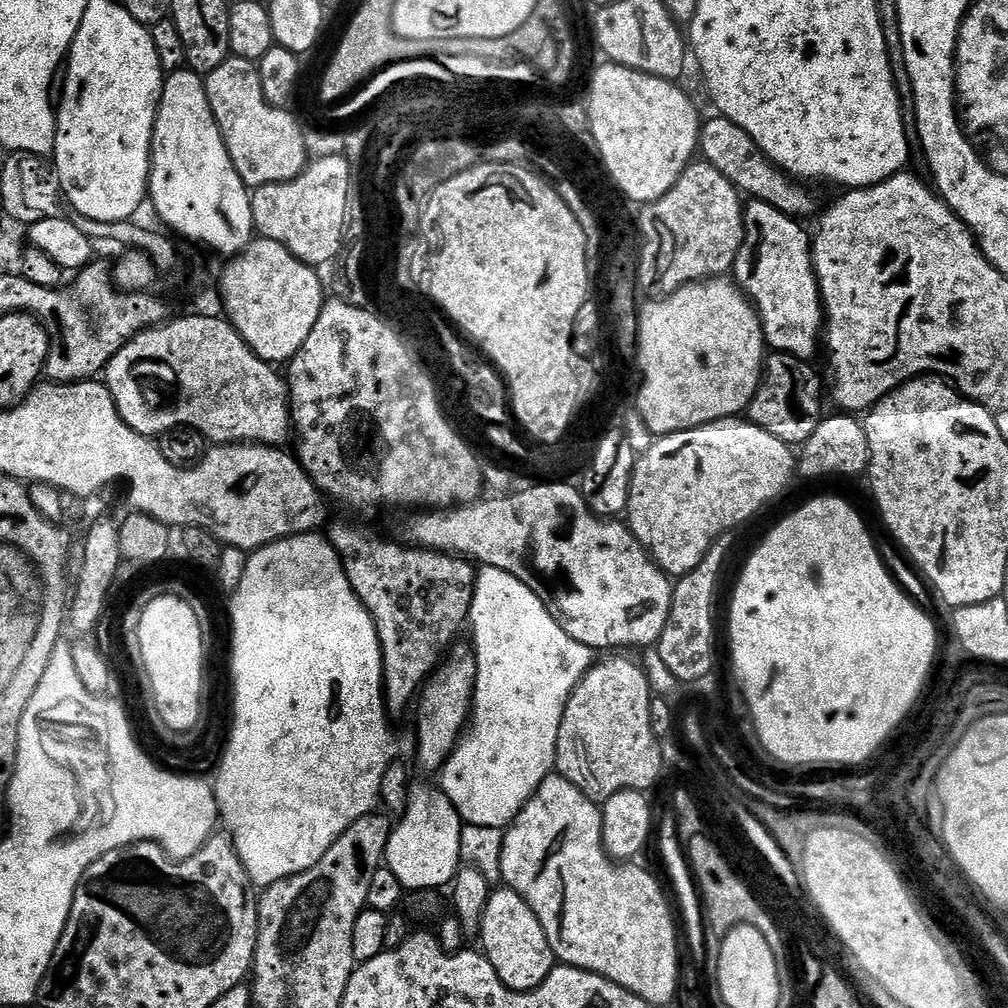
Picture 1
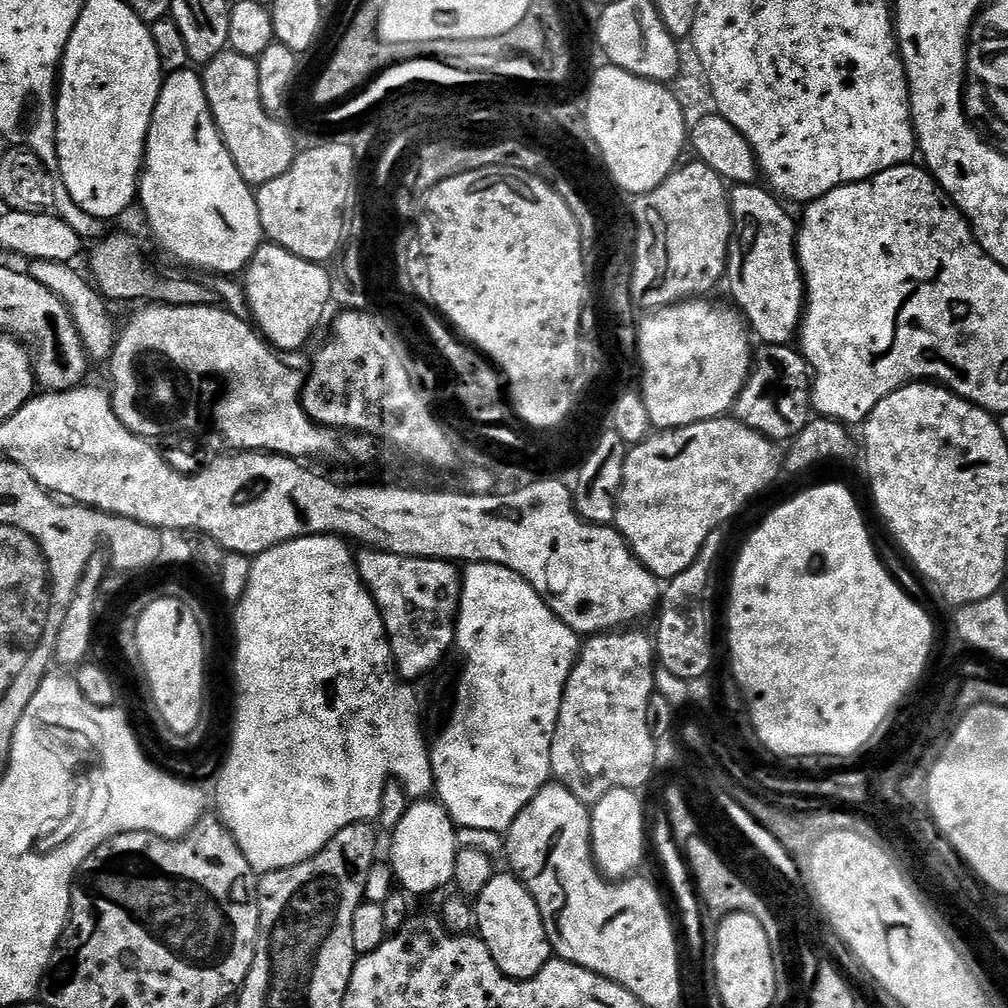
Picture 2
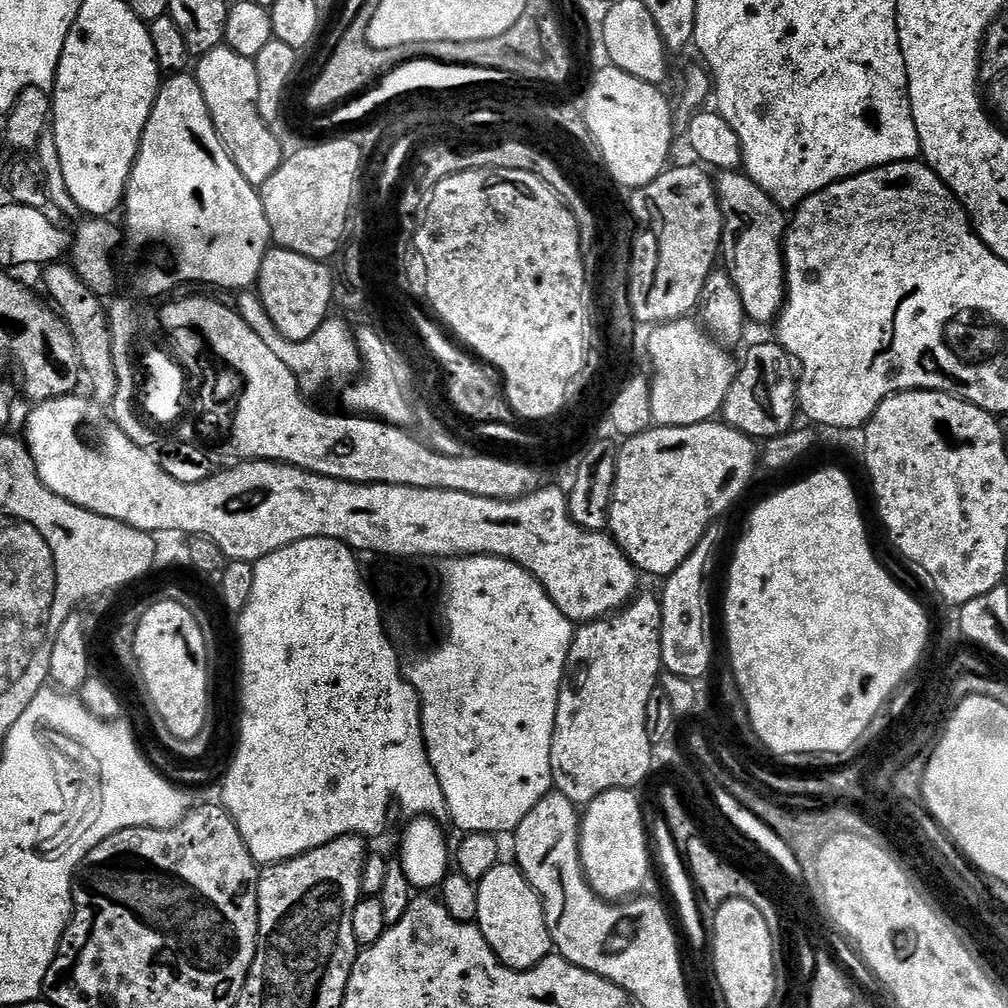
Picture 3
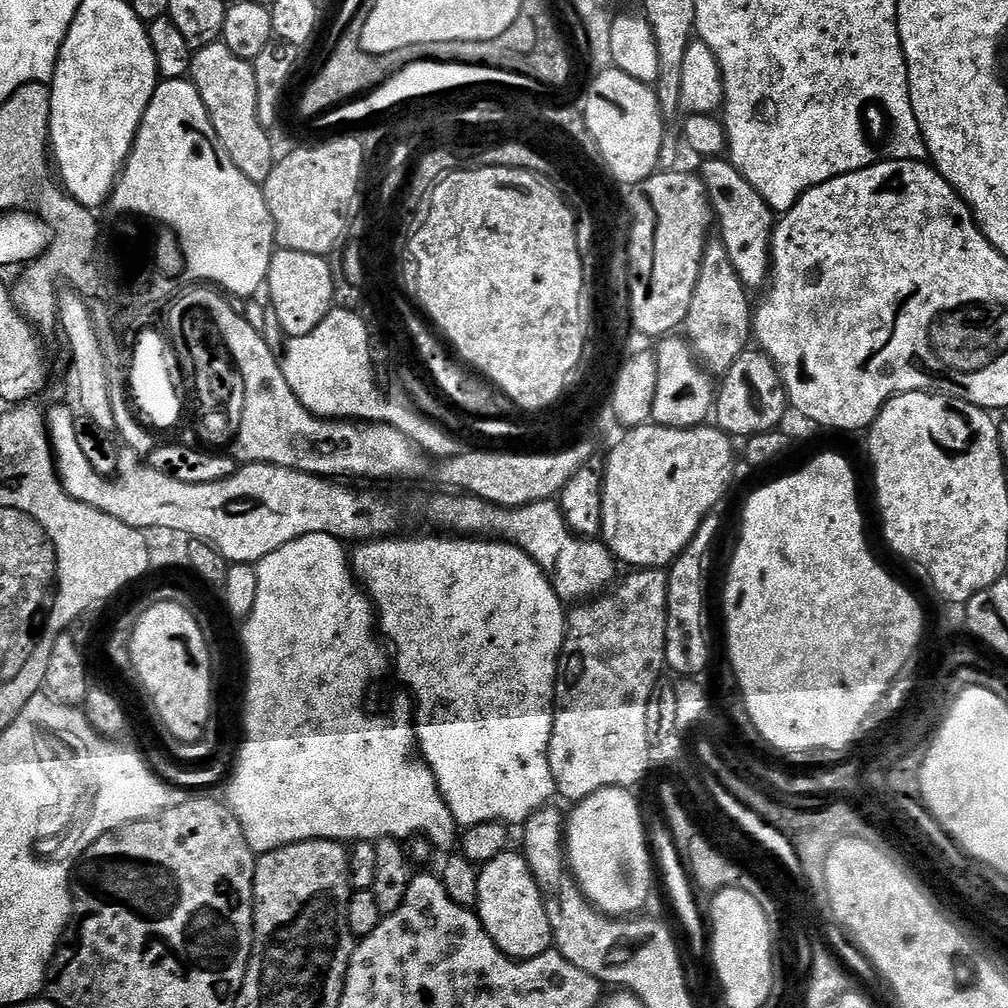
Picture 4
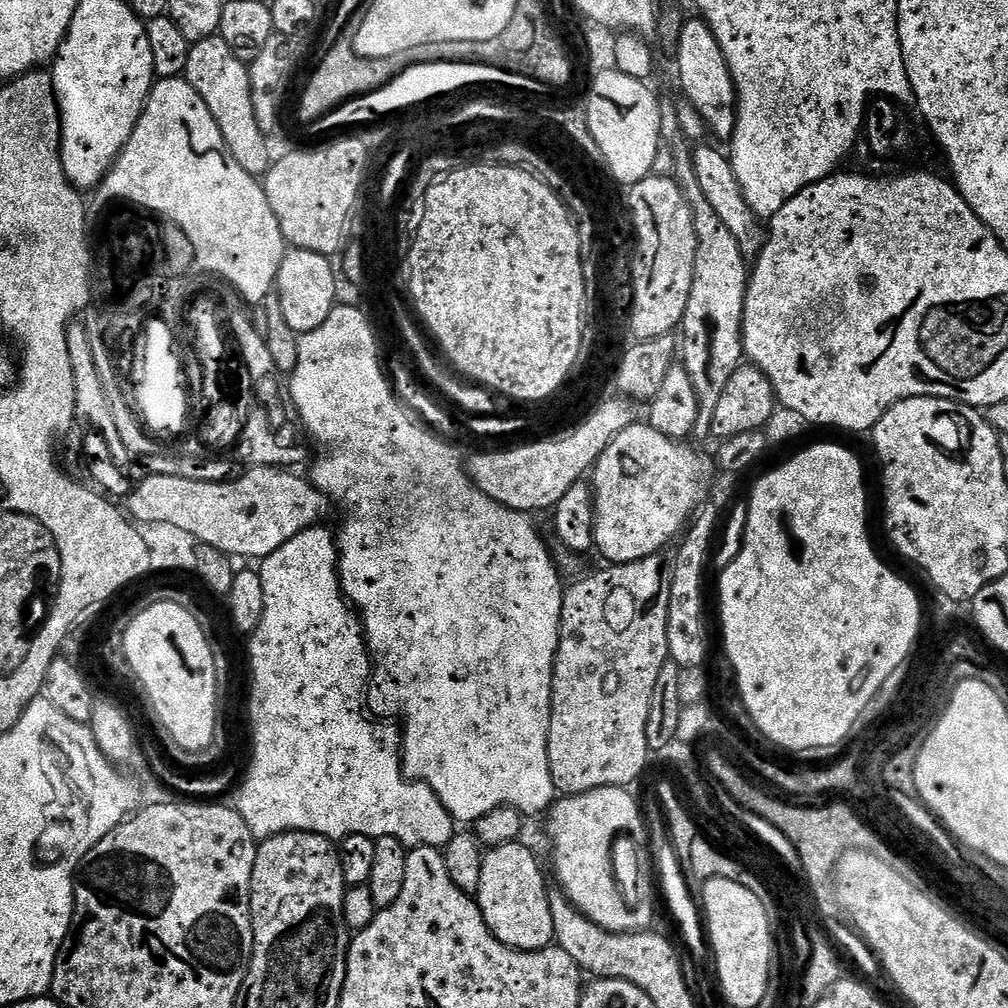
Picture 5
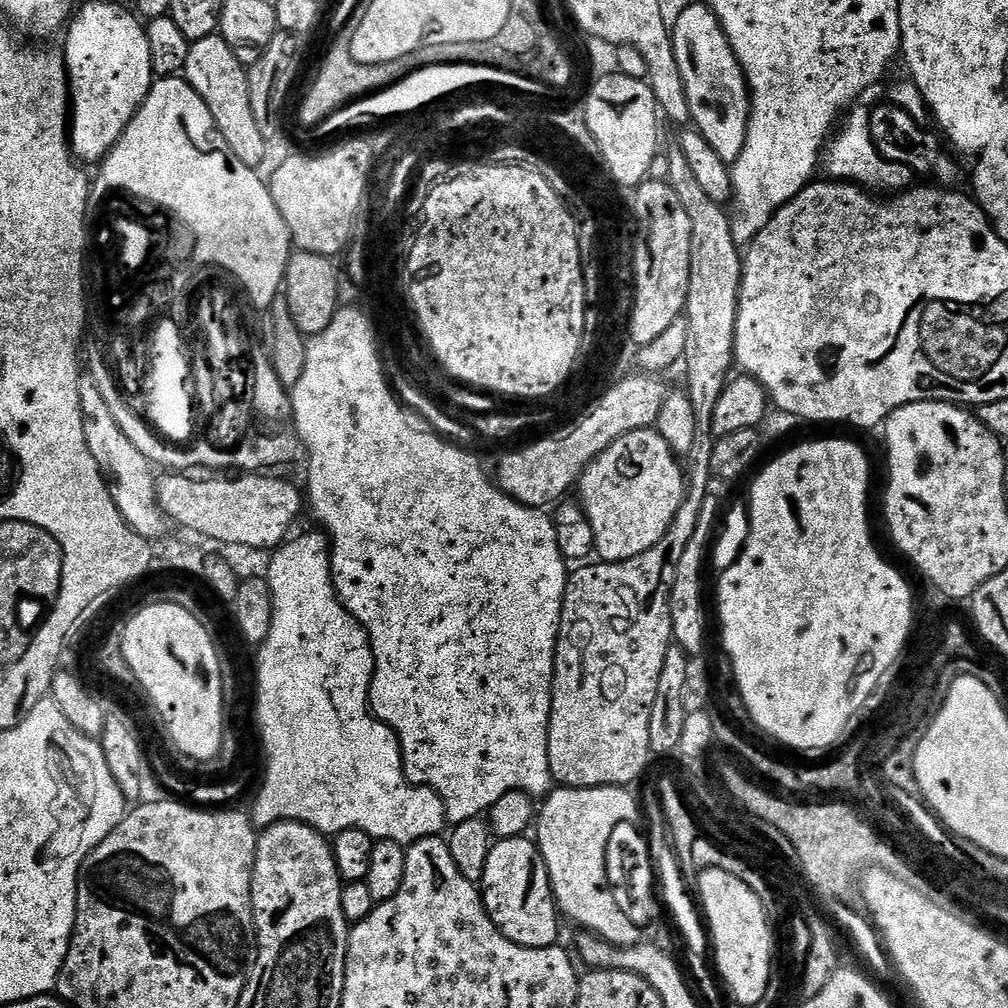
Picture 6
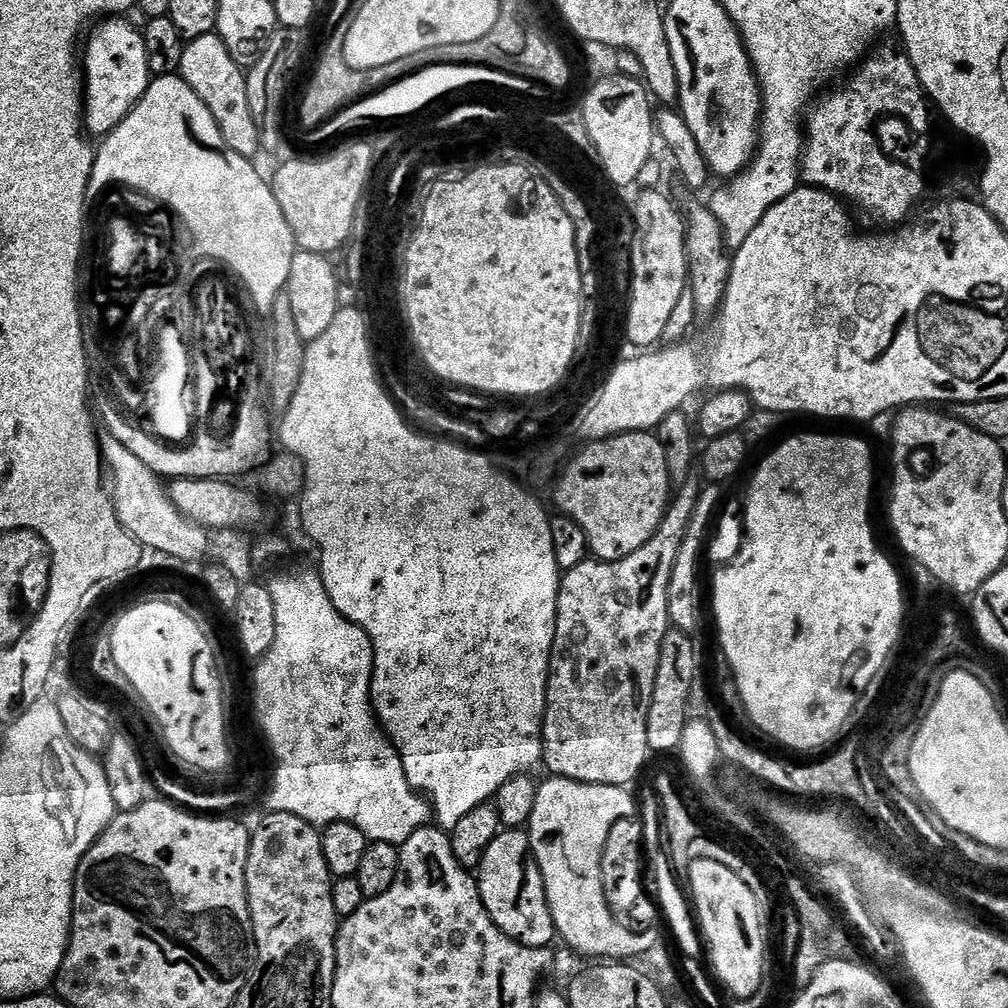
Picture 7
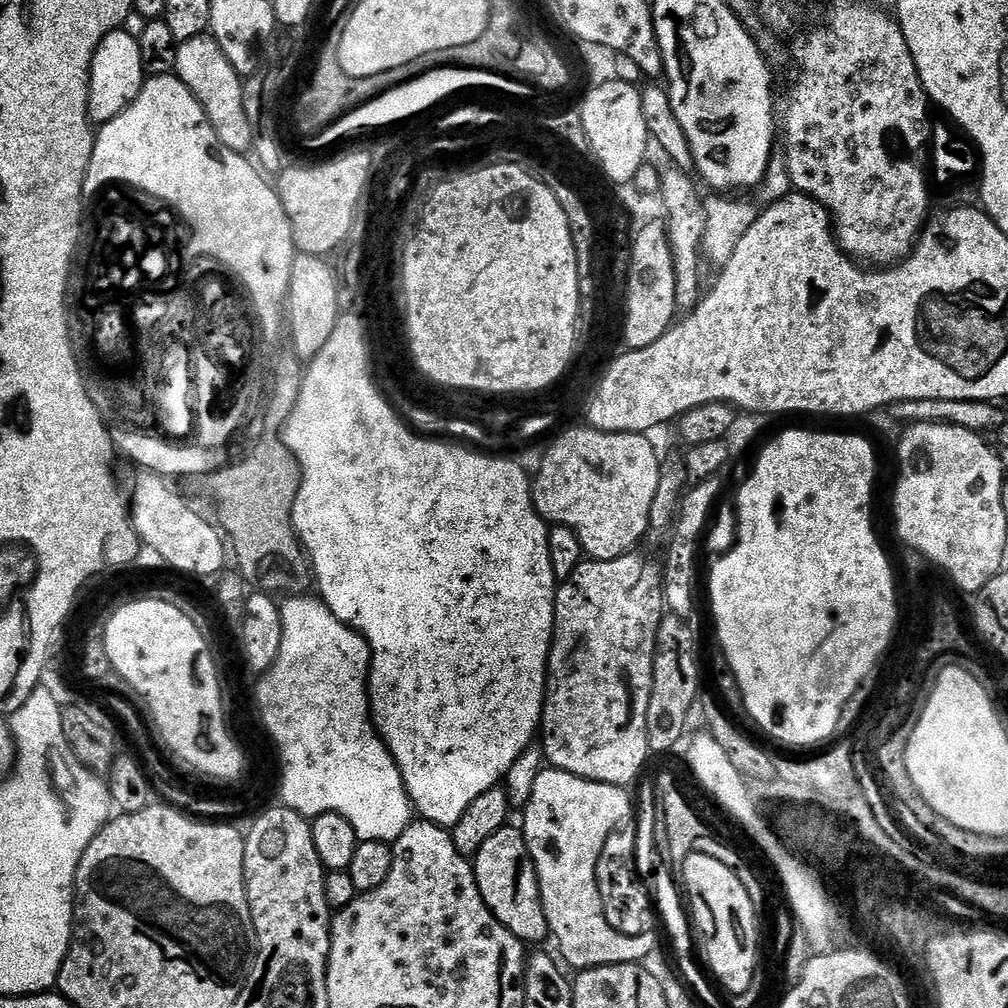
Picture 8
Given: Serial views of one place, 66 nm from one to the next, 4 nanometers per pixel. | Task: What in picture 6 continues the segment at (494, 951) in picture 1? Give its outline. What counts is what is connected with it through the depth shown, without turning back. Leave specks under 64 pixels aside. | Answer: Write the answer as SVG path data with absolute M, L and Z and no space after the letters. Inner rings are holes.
M527 835L497 839L488 851L484 876L478 884L482 889L484 909L496 929L510 942L527 948L550 948L557 943L562 920L535 839Z

